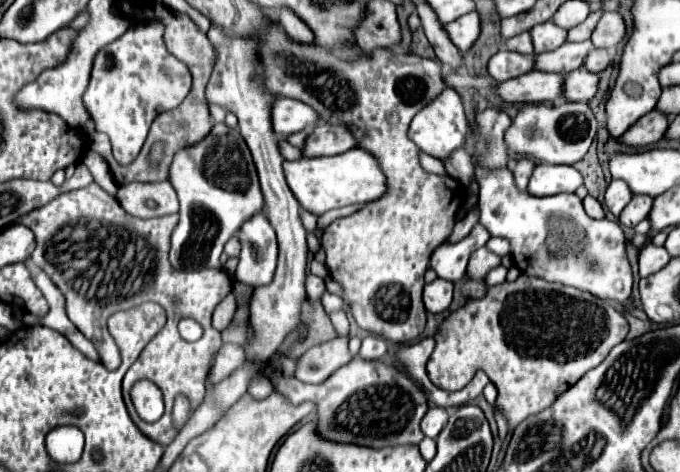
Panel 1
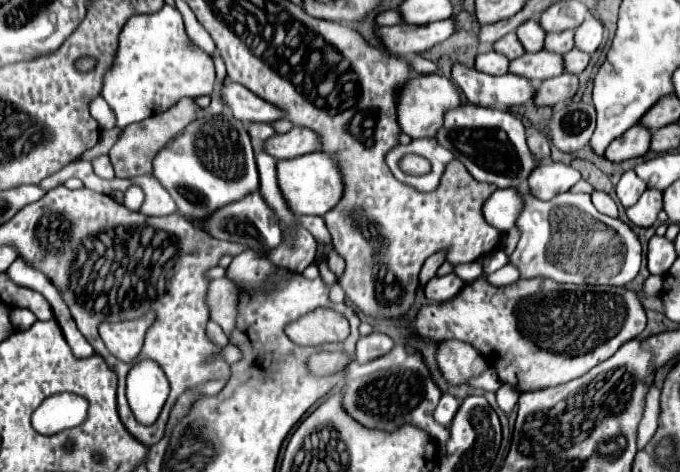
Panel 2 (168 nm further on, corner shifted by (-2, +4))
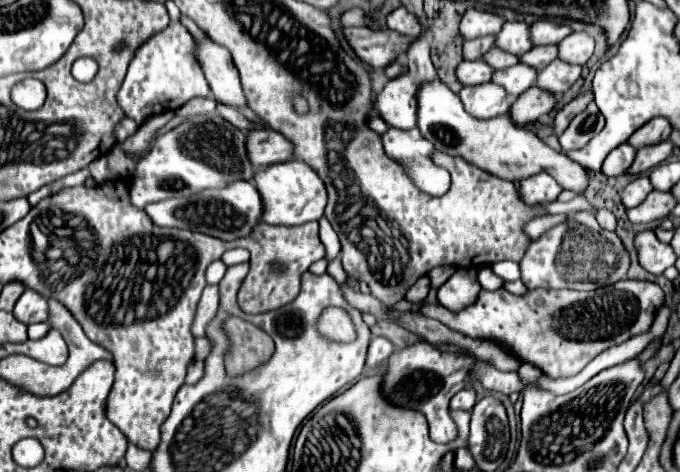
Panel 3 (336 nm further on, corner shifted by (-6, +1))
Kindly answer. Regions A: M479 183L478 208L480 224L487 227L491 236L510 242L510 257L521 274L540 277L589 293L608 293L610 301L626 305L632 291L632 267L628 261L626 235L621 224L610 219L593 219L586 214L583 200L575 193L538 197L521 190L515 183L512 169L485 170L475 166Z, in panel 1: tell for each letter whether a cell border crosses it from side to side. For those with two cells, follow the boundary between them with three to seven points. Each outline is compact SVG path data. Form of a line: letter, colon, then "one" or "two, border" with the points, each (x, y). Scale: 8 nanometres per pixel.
A: one

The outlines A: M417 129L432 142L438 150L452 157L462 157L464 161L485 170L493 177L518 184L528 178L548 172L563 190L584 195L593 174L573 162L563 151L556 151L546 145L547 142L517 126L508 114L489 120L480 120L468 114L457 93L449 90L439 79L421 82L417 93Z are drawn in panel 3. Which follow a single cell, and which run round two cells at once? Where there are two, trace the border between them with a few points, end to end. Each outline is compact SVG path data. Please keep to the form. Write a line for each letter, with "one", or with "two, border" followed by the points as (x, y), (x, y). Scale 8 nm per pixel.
A: one

